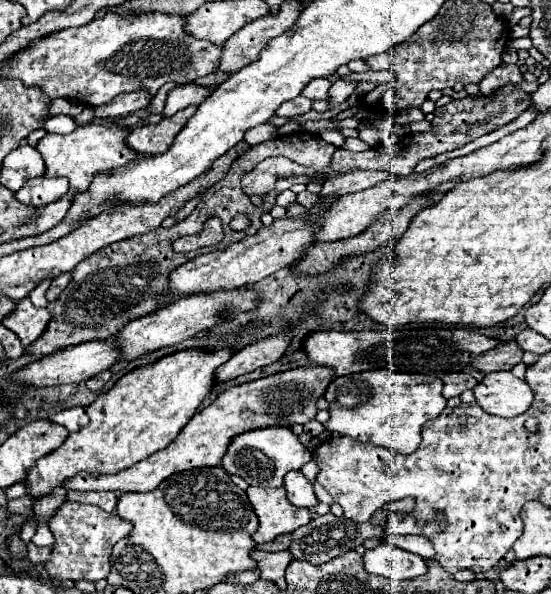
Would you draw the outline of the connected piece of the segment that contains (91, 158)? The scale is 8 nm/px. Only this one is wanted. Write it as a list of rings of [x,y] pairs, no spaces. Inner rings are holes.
[[[96,123],[78,125],[68,135],[46,133],[36,145],[36,149],[42,155],[44,165],[46,165],[44,177],[66,177],[70,181],[70,187],[74,187],[78,191],[88,189],[88,185],[96,173],[106,173],[106,171],[118,169],[138,155],[126,147],[126,137],[128,137],[128,129],[120,129],[116,125],[96,125]]]

